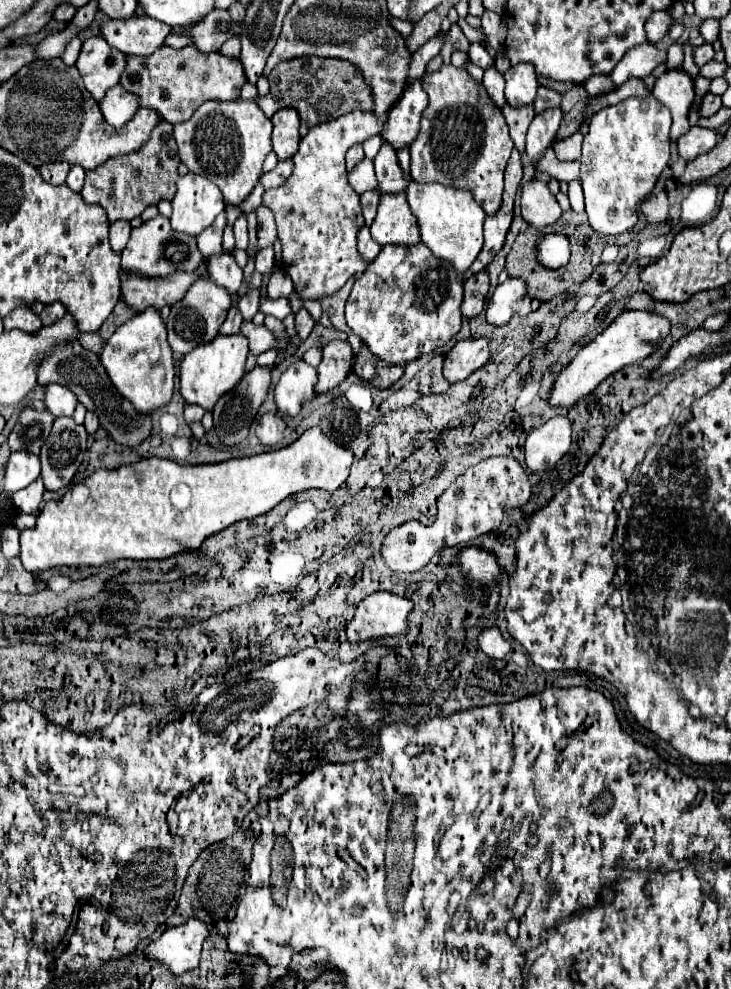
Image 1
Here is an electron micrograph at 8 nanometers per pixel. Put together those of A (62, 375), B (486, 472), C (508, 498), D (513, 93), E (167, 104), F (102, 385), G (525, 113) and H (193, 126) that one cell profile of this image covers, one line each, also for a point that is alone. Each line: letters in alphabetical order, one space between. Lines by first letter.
A F
B C
D
E
G
H

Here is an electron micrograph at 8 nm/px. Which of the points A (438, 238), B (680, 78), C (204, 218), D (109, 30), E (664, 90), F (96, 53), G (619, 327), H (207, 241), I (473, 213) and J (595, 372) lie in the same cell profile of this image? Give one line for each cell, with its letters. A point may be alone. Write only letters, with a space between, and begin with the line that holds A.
A I
B E
C
D
F
G J
H

